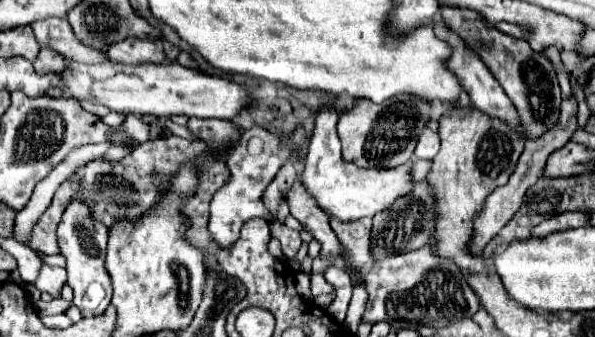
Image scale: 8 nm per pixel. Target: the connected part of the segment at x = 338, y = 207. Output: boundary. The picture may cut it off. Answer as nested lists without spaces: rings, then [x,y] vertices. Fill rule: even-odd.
[[[325,108],[319,112],[315,132],[309,142],[309,152],[305,156],[303,186],[327,214],[335,214],[343,220],[355,220],[365,216],[373,218],[377,212],[389,210],[397,198],[411,194],[413,160],[395,168],[359,168],[351,162],[343,162],[341,142],[337,136],[337,118],[339,114],[333,108]]]

